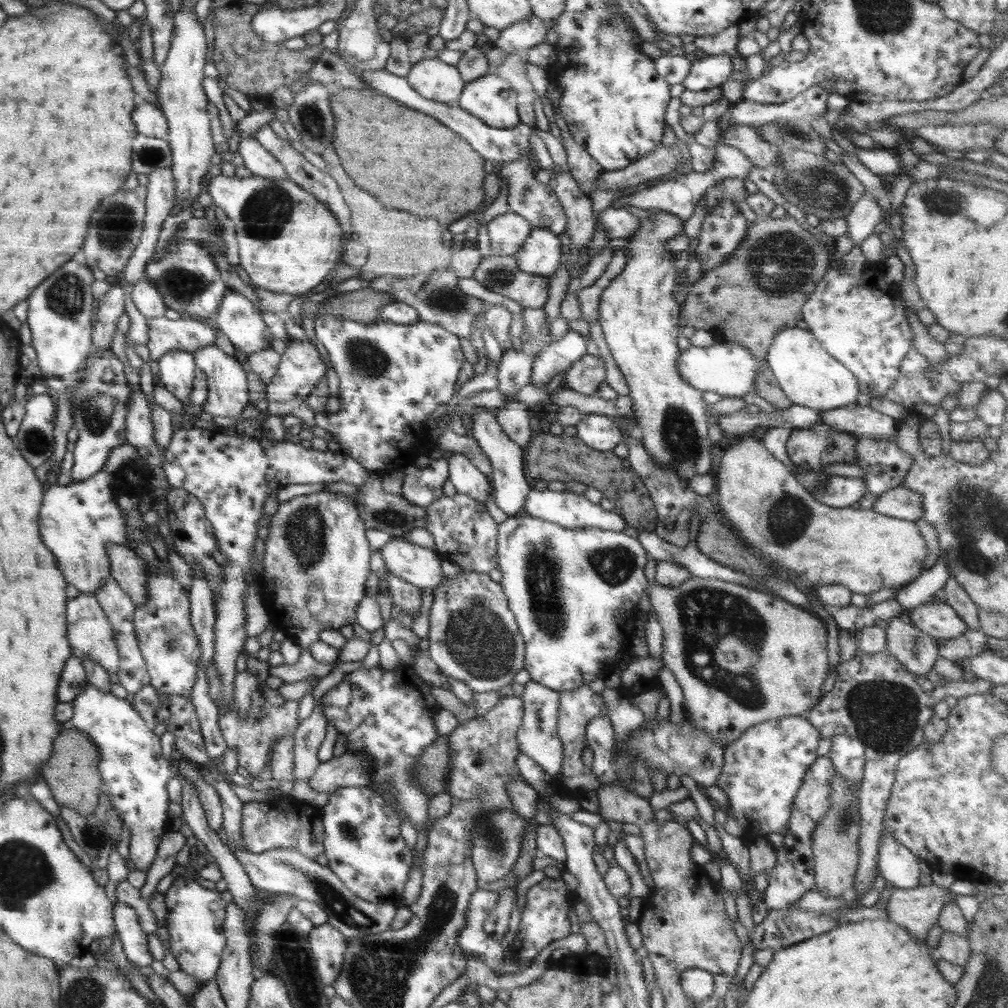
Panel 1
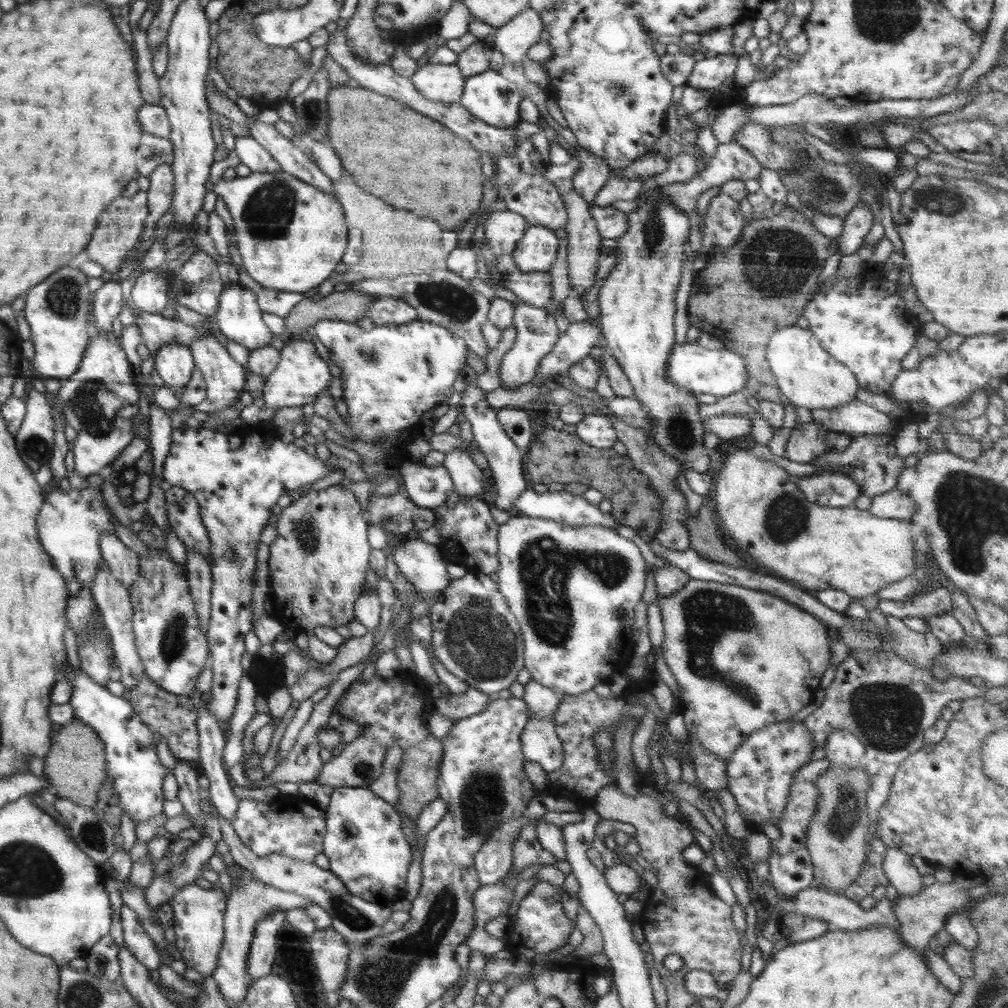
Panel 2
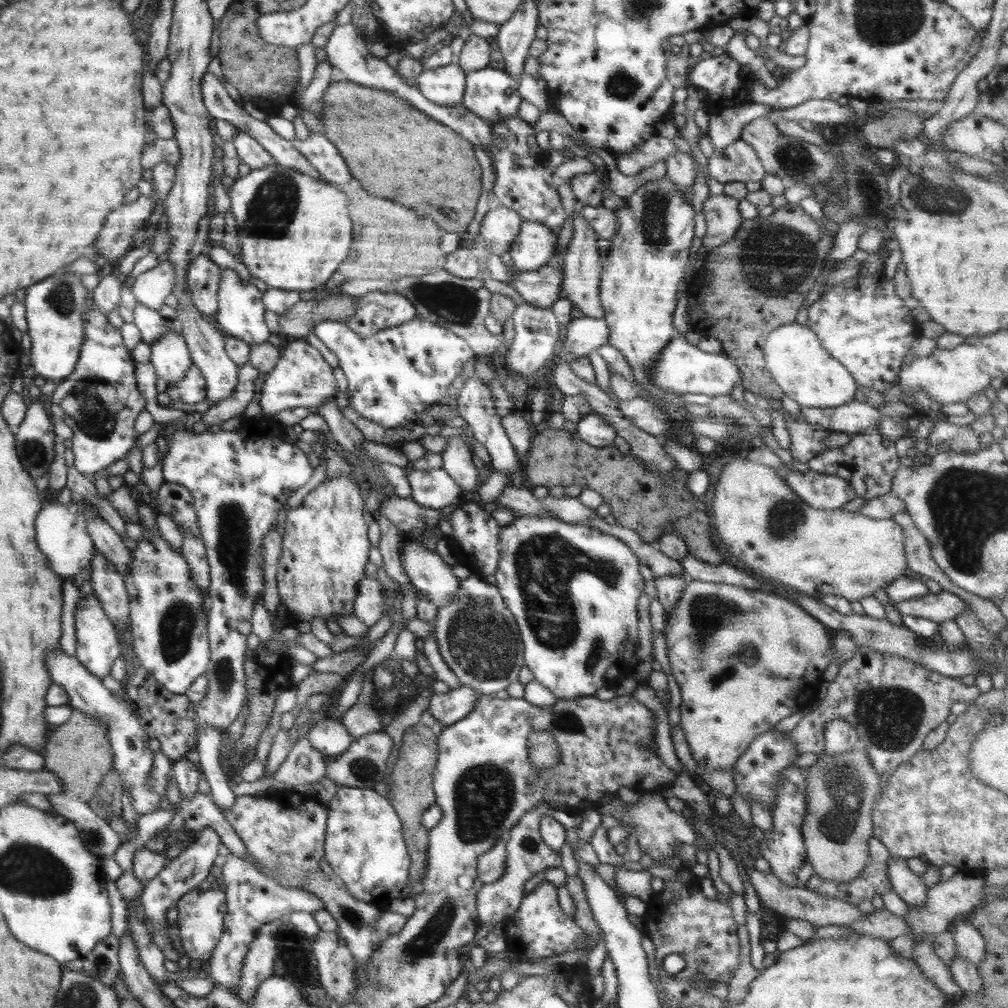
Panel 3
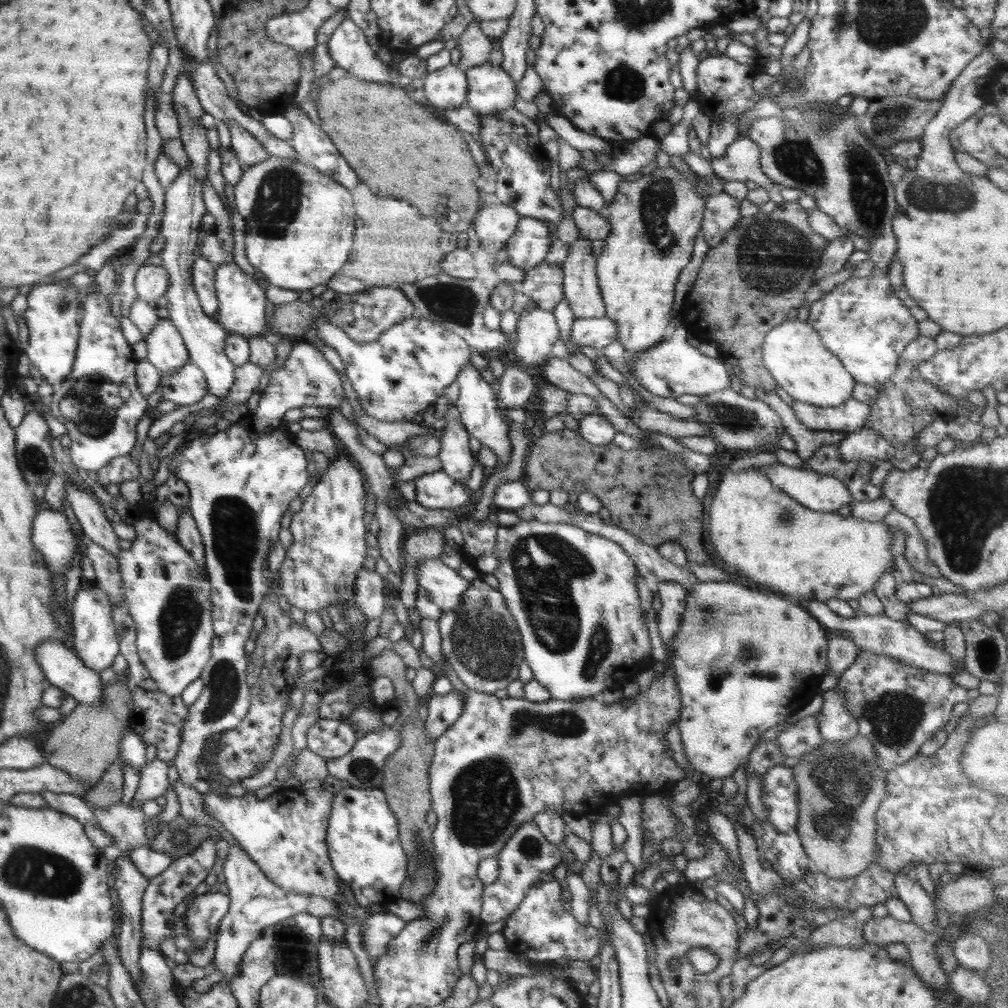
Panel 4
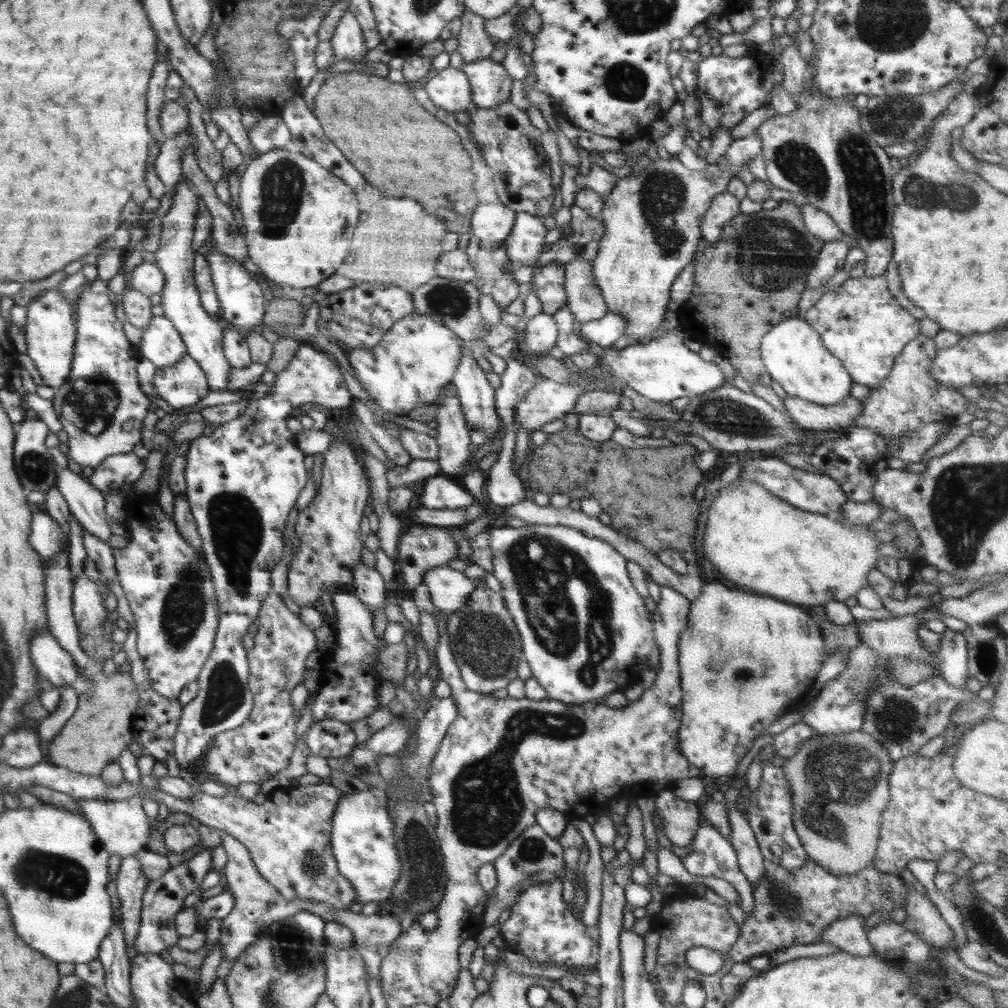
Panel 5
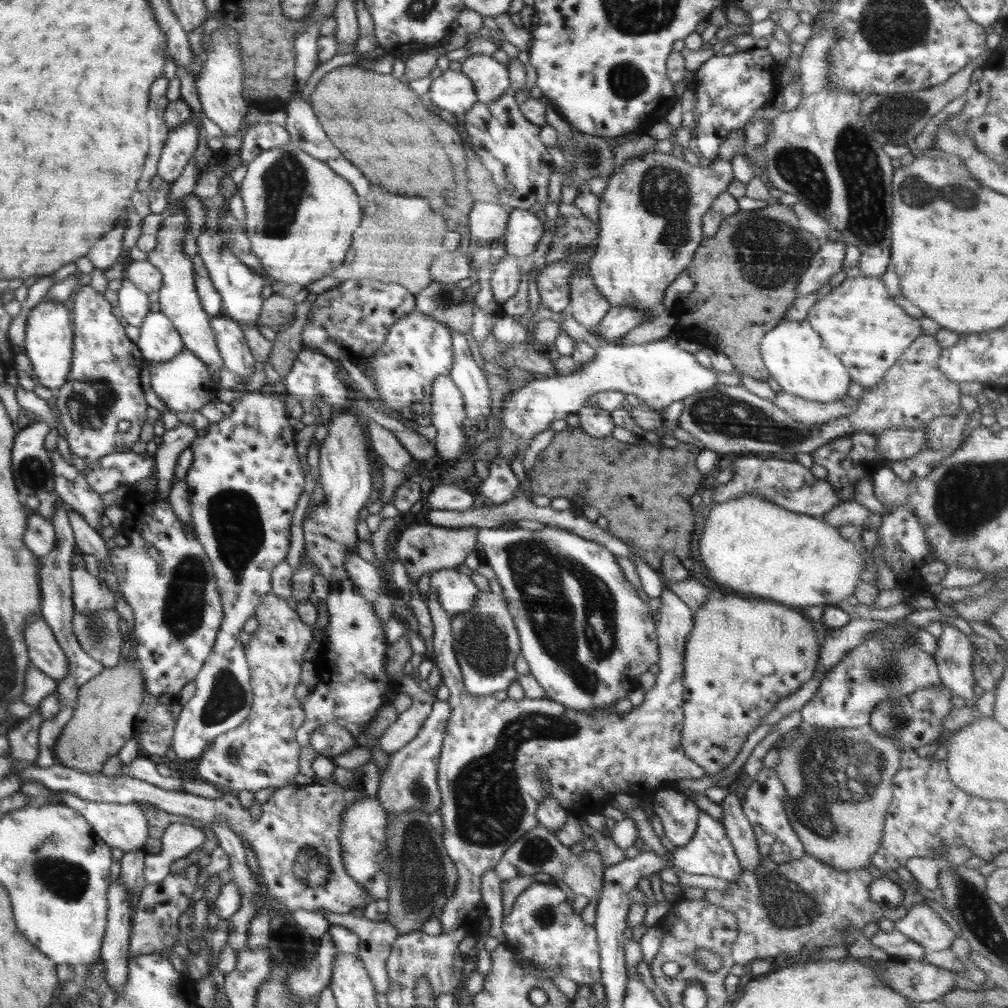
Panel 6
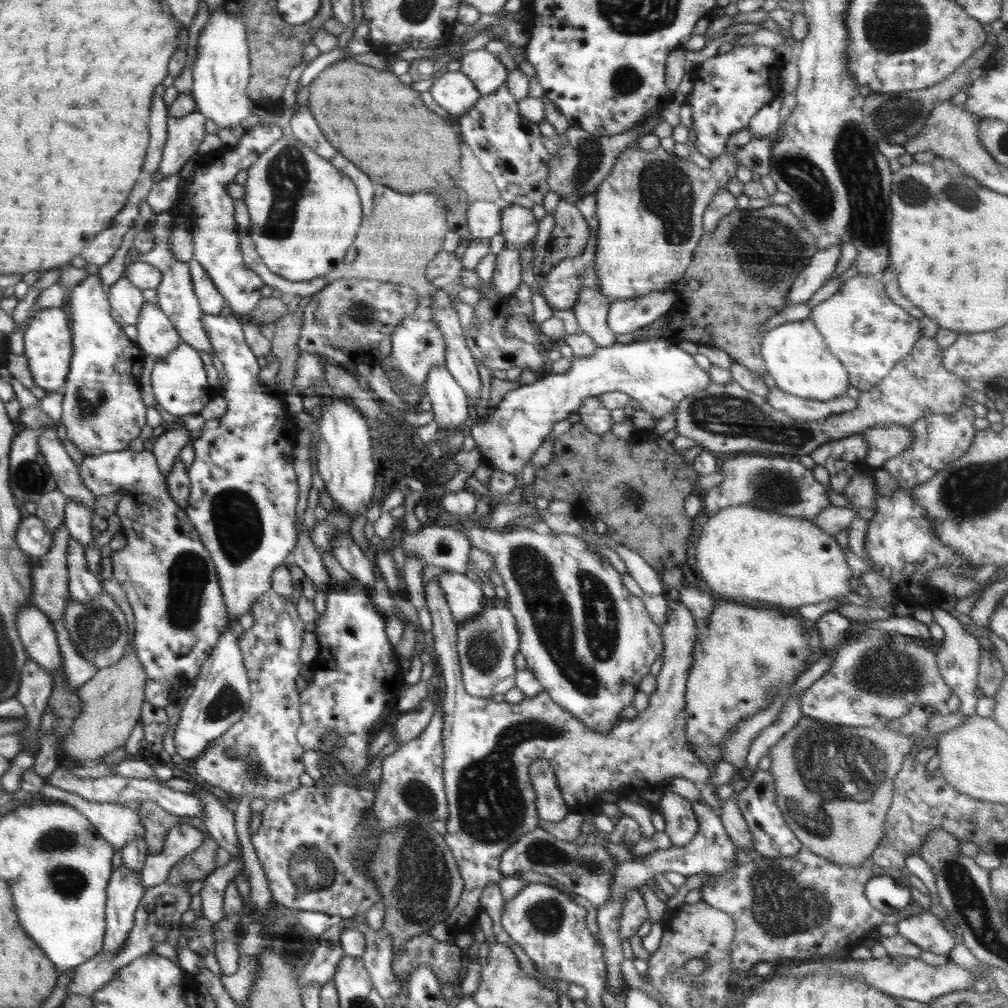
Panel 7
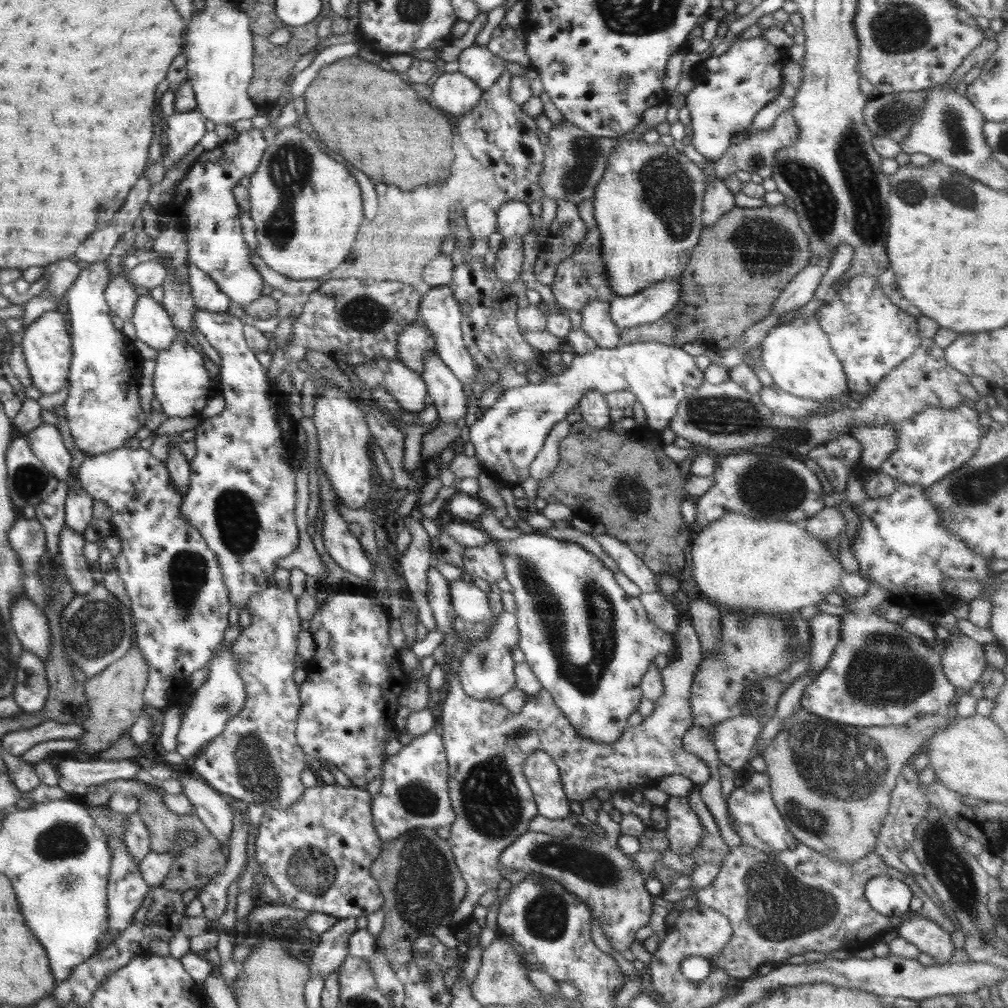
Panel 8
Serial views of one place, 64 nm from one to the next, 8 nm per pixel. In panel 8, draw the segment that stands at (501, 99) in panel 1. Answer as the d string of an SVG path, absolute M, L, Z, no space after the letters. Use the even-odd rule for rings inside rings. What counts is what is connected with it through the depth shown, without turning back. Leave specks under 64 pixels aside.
M471 45L458 57L459 71L483 90L488 90L506 69L507 61L484 45Z

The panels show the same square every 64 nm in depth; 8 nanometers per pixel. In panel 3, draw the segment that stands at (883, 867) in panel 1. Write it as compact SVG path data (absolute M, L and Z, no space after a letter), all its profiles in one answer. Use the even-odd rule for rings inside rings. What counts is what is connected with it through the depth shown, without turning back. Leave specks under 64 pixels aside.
M889 859L887 875L892 889L904 902L913 907L921 907L927 899L927 886L922 878L910 871L904 859Z

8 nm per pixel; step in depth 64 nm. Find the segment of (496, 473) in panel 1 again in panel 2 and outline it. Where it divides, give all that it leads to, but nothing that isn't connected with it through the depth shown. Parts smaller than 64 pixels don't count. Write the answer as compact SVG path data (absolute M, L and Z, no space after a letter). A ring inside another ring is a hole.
M468 384L467 388L455 395L455 398L461 403L462 412L472 426L472 436L474 436L479 450L488 459L488 478L491 484L496 486L496 502L490 503L495 504L500 510L515 514L517 498L520 498L520 495L527 490L527 480L525 480L522 469L525 456L521 454L514 441L502 428L497 417L497 410L486 402L486 393L485 390L476 387L476 385Z

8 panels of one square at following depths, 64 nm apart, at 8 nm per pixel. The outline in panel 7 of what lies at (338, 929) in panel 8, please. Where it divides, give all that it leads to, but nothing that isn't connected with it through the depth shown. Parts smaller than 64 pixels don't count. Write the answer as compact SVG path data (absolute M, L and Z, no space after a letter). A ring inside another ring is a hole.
M334 921L332 926L321 934L310 961L301 970L299 980L302 986L315 984L322 987L336 974L337 966L345 955L339 936L346 927L347 924Z

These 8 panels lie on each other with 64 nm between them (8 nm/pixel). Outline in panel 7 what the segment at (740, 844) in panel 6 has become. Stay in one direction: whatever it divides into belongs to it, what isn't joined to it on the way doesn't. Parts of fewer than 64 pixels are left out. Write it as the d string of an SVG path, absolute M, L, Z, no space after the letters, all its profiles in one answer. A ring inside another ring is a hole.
M734 797L723 800L719 813L726 835L737 846L737 850L753 850L753 840Z

